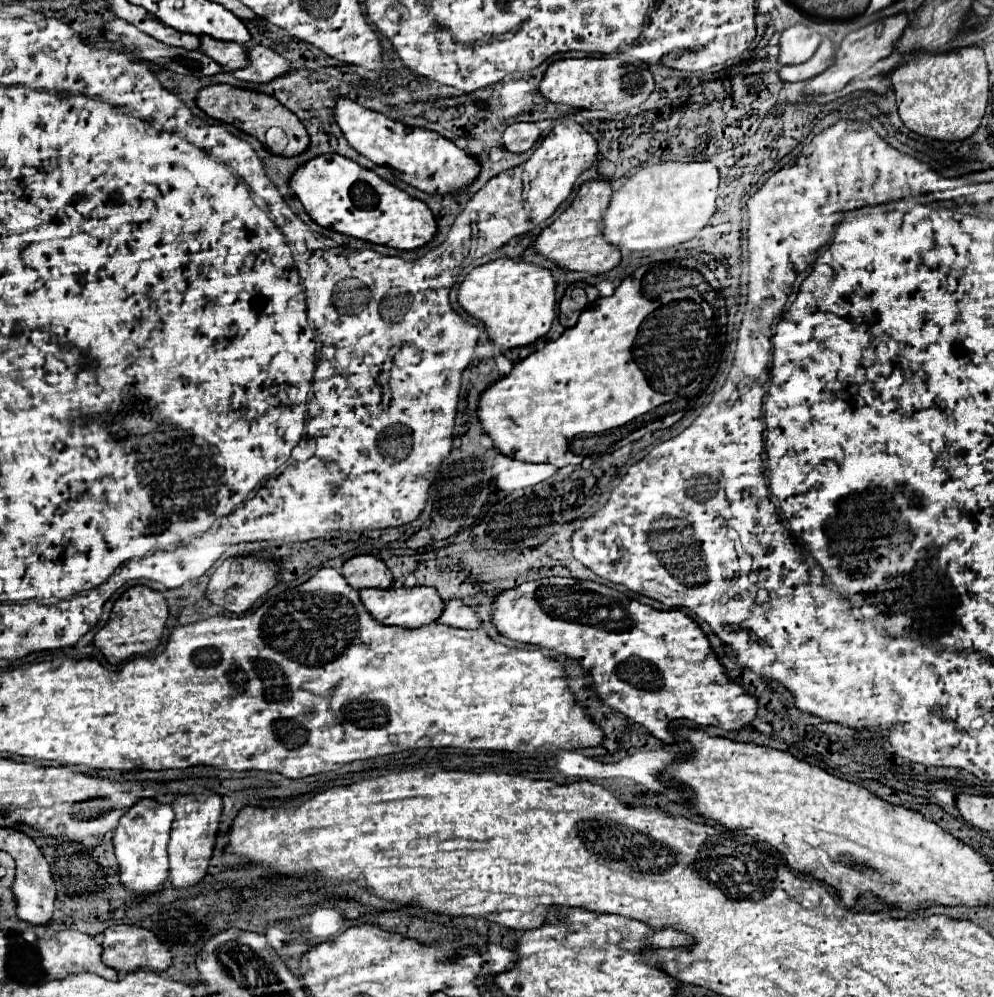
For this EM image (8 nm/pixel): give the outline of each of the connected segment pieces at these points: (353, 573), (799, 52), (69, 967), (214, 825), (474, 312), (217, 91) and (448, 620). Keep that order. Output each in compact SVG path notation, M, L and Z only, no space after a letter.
M356 555L342 567L342 575L354 589L390 589L394 577L382 559L374 555Z
M792 25L780 35L780 65L798 65L808 61L822 37L806 25Z
M72 929L58 931L50 939L40 939L38 949L40 949L40 957L42 957L42 967L46 969L48 979L64 979L68 975L88 971L88 973L96 973L108 981L118 981L118 973L102 963L102 945L96 943L96 939L90 935L84 935L84 933L72 931Z
M178 795L174 801L174 823L172 823L172 835L168 841L168 855L170 855L170 881L174 887L192 887L204 879L210 867L210 859L216 845L216 835L220 827L220 815L222 815L222 797L212 795Z
M498 259L472 269L458 289L458 303L468 315L482 321L490 341L506 351L542 339L556 317L552 273L522 259Z
M210 85L206 89L202 89L198 93L198 107L218 119L218 121L224 121L224 123L230 123L234 125L236 129L256 137L262 145L266 145L264 141L264 135L270 127L282 127L284 133L288 135L288 145L284 149L284 157L294 157L294 155L300 155L308 149L310 145L310 135L306 131L306 127L300 123L300 119L288 111L282 103L278 103L276 99L272 99L270 95L264 95L264 93L256 93L256 91L248 91L248 89L238 89L238 87L232 87L232 85Z
M452 599L446 603L446 609L438 621L460 629L478 629L482 625L482 619L476 615L476 611L472 611L468 605L464 605L458 599Z

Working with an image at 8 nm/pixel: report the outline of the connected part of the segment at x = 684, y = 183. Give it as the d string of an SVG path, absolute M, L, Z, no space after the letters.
M666 161L634 173L614 191L602 215L602 237L622 253L664 251L690 241L714 215L718 169L710 161L678 163Z

